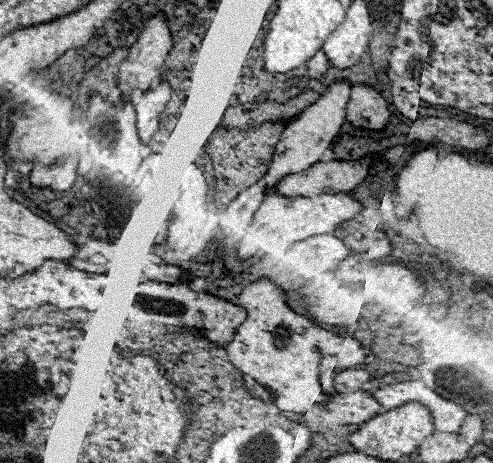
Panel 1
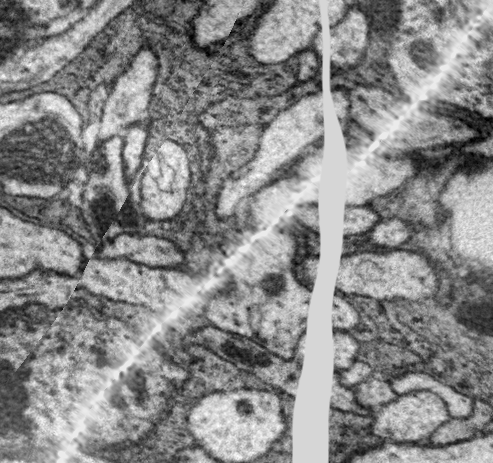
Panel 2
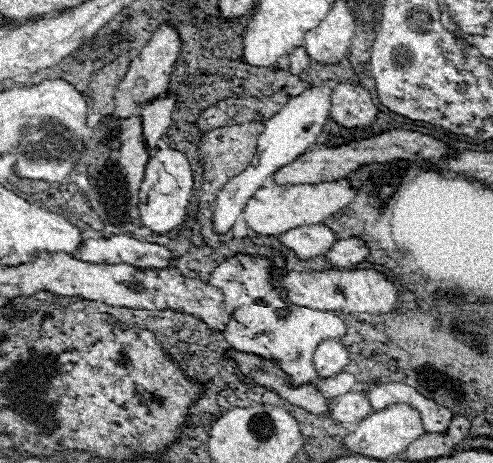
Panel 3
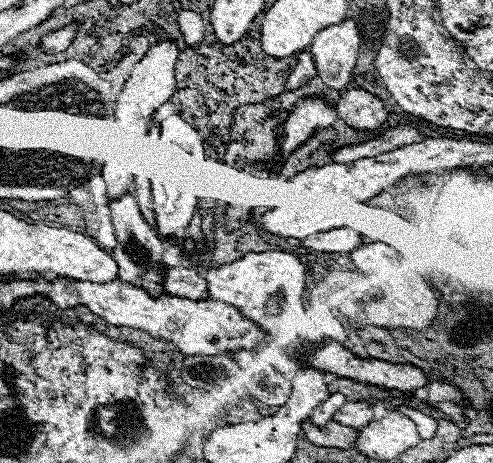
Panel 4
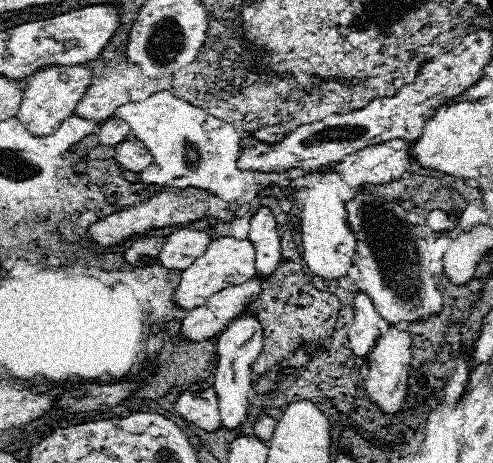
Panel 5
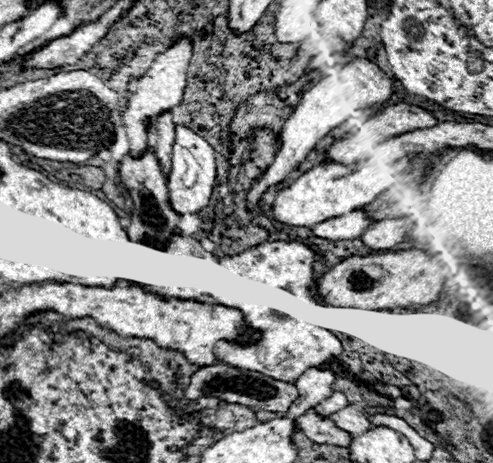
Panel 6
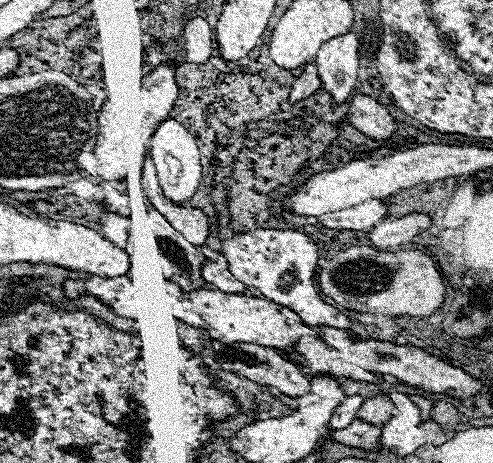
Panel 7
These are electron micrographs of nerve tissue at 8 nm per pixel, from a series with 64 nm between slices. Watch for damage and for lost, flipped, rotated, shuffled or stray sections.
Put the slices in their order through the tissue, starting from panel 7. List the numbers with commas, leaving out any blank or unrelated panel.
7, 4, 6, 2, 3, 1, 5

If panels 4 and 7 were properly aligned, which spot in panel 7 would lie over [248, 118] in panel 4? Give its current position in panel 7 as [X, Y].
[249, 124]

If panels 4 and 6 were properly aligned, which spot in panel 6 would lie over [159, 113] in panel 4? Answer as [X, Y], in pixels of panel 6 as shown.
[169, 120]

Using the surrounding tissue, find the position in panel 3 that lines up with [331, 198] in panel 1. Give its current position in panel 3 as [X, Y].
[316, 189]

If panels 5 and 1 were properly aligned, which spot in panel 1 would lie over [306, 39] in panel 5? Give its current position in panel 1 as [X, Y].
[126, 401]

